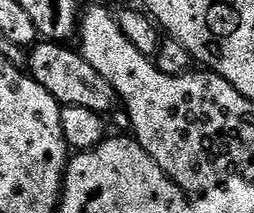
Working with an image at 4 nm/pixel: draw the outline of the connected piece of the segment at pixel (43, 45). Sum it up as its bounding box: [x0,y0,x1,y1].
[27,42,117,114]

